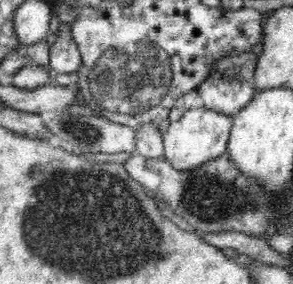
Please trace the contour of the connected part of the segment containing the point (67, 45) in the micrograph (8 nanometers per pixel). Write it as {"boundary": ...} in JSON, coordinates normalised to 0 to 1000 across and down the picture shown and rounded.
{"boundary":[[[208,92],[191,144],[171,162],[171,239],[181,257],[256,254],[276,232],[280,201],[263,151],[242,130],[239,92]]]}

